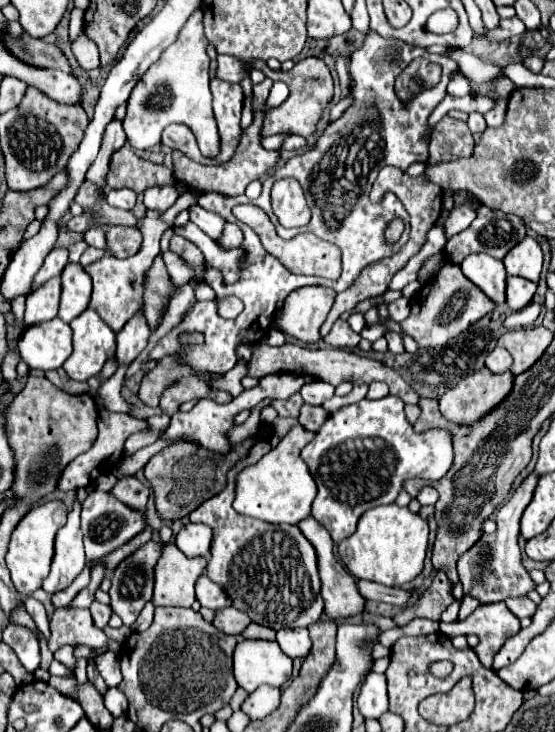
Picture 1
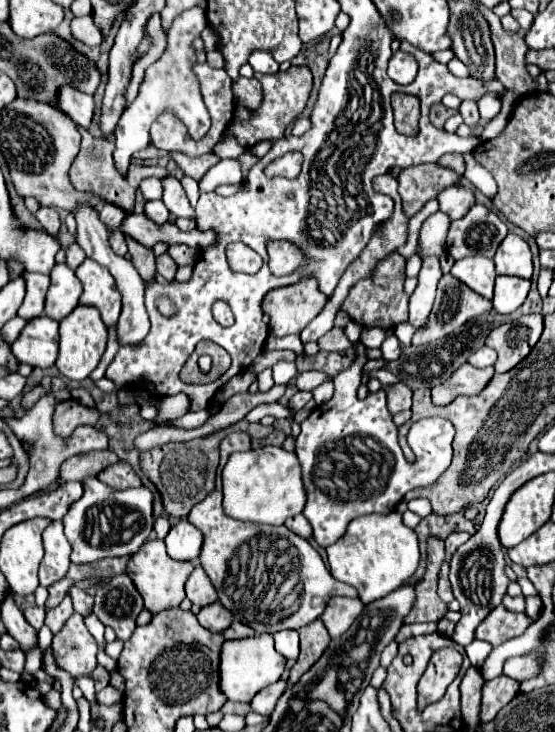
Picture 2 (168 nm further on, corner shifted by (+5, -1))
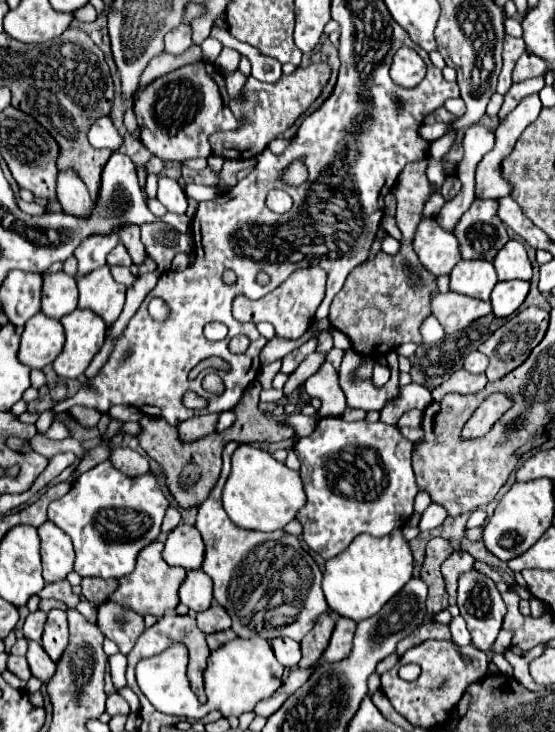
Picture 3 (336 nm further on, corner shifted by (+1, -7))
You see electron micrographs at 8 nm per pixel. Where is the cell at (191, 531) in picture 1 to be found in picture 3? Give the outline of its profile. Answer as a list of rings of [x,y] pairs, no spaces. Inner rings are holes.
[[[179,524],[167,538],[163,548],[163,560],[169,566],[181,566],[185,570],[201,568],[205,556],[205,544],[195,526]]]

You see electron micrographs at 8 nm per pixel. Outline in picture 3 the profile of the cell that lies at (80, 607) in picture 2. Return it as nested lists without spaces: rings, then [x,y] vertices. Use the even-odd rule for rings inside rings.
[[[59,580],[59,582],[53,582],[53,584],[45,584],[45,588],[37,596],[39,598],[55,598],[55,600],[61,600],[69,608],[75,608],[77,602],[79,602],[79,596],[75,596],[71,592],[71,584],[67,580]]]

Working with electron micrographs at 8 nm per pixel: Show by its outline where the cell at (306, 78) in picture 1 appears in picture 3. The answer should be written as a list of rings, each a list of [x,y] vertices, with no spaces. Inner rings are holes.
[[[325,62],[311,64],[307,68],[297,68],[289,76],[281,76],[275,84],[259,82],[253,76],[247,78],[243,86],[243,100],[231,100],[231,110],[235,116],[243,118],[243,126],[233,132],[215,132],[209,136],[209,144],[215,156],[221,158],[255,158],[261,154],[271,140],[275,140],[279,134],[283,134],[293,122],[317,100],[317,96],[323,92],[325,84],[331,78],[331,66]]]

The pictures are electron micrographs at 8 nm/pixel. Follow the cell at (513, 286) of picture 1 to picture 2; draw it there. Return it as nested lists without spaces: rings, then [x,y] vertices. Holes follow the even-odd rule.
[[[497,276],[497,280],[495,280],[493,308],[499,314],[511,314],[511,312],[515,312],[525,302],[529,288],[531,288],[531,282],[525,280],[525,278]]]

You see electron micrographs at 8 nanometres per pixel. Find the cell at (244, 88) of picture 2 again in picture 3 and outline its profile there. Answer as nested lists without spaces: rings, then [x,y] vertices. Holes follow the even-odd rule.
[[[235,70],[231,74],[225,74],[225,84],[227,84],[227,92],[229,92],[231,98],[241,96],[241,88],[243,88],[245,80],[247,80],[247,76],[243,76],[239,70]]]

